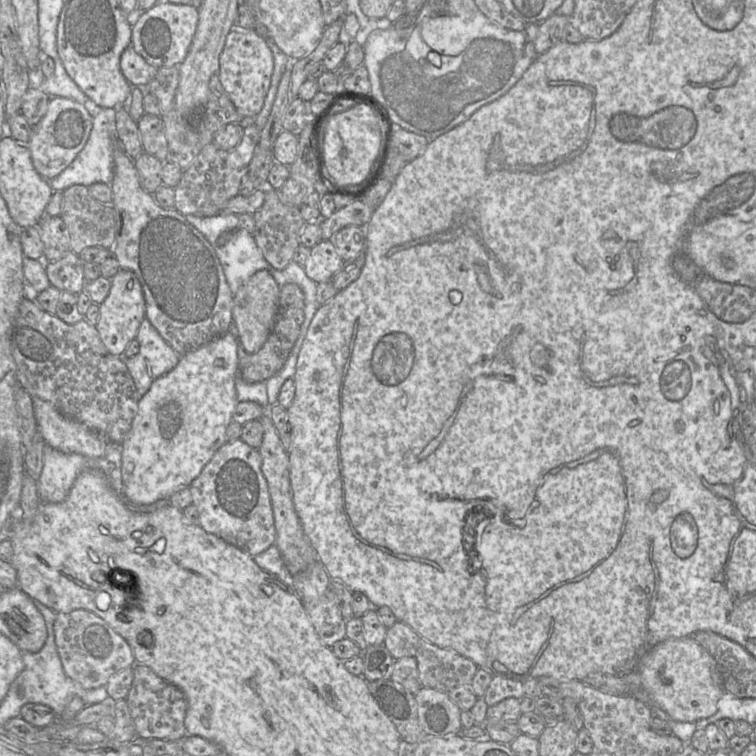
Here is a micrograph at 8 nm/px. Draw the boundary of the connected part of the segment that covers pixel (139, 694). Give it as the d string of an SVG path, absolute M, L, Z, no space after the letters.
M135 664L133 672L134 679L125 700L134 721L137 736L145 739L183 740L187 735L184 724L187 703L182 691L166 682L144 664Z

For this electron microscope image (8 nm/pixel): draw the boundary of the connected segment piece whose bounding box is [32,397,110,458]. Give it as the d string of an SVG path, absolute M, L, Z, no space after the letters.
M39 397L32 398L38 432L47 445L65 454L89 458L105 454L110 443L105 437L67 417L50 402Z

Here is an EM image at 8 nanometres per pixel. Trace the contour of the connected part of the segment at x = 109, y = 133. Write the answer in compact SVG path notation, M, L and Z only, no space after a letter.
M97 108L96 111L91 113L93 126L88 141L66 169L49 180L49 185L53 191L64 192L67 188L75 184L88 187L98 182L107 185L112 183L114 177L113 152L116 146L115 110L116 109Z

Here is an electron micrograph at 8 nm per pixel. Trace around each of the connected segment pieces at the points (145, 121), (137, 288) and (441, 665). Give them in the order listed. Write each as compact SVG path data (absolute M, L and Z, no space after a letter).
M144 113L137 122L143 152L155 156L160 161L166 161L168 143L164 132L164 124L160 116Z
M120 269L111 278L109 294L99 307L100 316L96 329L100 339L110 354L122 356L128 344L136 338L140 324L145 318L145 299L137 276L132 271Z
M398 620L387 629L384 645L395 660L404 656L414 657L417 660L422 687L448 692L458 686L471 686L473 677L478 670L477 664L470 658L455 650L427 641L409 625Z

